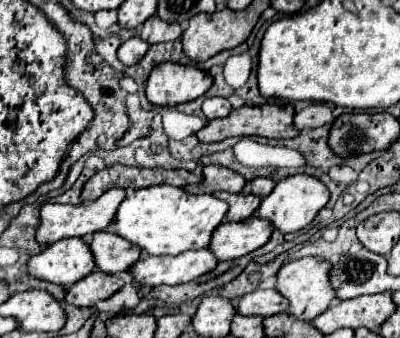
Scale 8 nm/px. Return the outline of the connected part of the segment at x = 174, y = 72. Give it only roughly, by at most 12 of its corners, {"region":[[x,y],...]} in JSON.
{"region":[[164,62],[146,80],[154,106],[204,96],[206,70]]}

